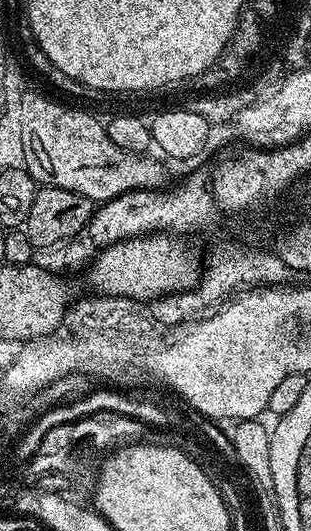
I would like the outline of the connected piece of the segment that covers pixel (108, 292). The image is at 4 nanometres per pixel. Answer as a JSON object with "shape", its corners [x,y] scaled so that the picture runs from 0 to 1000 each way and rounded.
{"shape":[[[492,441],[431,446],[421,452],[399,452],[383,460],[338,465],[296,490],[280,507],[283,527],[296,533],[299,552],[325,557],[399,559],[405,563],[486,569],[521,557],[543,557],[563,550],[595,550],[627,542],[646,527],[650,490],[630,484],[617,467],[601,467],[592,454],[566,441]]]}

